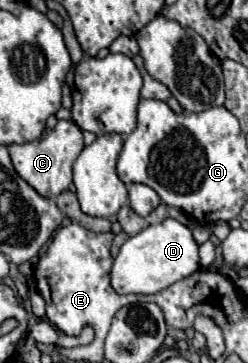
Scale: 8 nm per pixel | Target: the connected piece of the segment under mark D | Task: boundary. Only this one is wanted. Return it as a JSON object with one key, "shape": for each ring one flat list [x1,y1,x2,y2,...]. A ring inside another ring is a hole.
{"shape":[[166,218,160,224,152,224,128,238,118,256,114,258,114,266,110,272,112,288,118,294,156,294,174,282,190,276,200,268,198,244,188,226,174,218]]}

